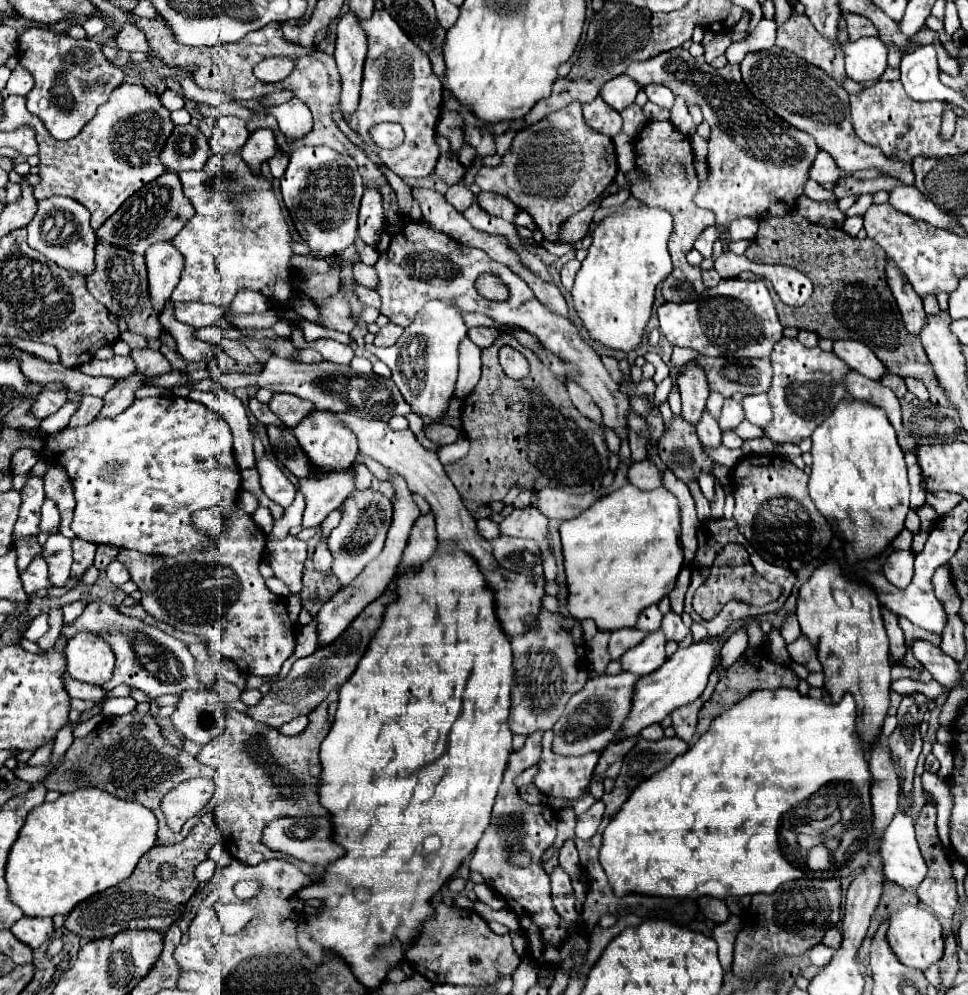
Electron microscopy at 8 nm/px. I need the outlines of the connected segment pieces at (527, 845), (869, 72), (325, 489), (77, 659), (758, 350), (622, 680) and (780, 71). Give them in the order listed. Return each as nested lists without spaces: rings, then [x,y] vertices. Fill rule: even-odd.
[[[542,731],[532,733],[526,739],[526,745],[510,755],[508,769],[504,773],[504,781],[498,789],[498,797],[492,809],[492,819],[490,825],[486,827],[482,839],[478,841],[472,859],[470,859],[470,871],[478,871],[484,877],[484,883],[492,889],[496,889],[508,903],[510,909],[516,911],[519,917],[520,927],[528,937],[528,951],[534,957],[536,963],[540,965],[552,965],[552,967],[562,967],[566,971],[572,969],[572,949],[578,945],[582,951],[588,949],[588,937],[580,939],[568,939],[568,929],[566,921],[558,917],[554,911],[552,899],[550,899],[550,879],[540,867],[540,857],[544,849],[548,849],[554,839],[556,839],[556,813],[548,805],[530,805],[526,803],[518,787],[514,785],[514,779],[528,769],[530,765],[536,765],[542,755]],[[526,851],[530,855],[530,865],[518,867],[510,863],[510,855]],[[548,913],[548,915],[546,915]]]
[[[862,37],[846,47],[846,75],[852,81],[872,81],[886,71],[886,45],[878,37]]]
[[[334,473],[324,479],[298,479],[298,483],[300,481],[308,481],[308,485],[304,485],[306,489],[302,491],[306,497],[302,529],[320,525],[326,515],[338,509],[354,489],[352,475],[348,473]]]
[[[78,631],[70,637],[64,653],[68,661],[66,669],[74,679],[102,685],[114,671],[114,651],[92,631]]]
[[[722,279],[714,289],[706,289],[702,299],[692,303],[662,303],[658,307],[660,331],[674,347],[694,349],[700,355],[726,359],[764,359],[782,339],[784,327],[778,321],[772,297],[764,281]],[[726,293],[726,297],[716,295]]]
[[[634,673],[620,675],[594,675],[588,683],[572,695],[554,731],[554,751],[562,755],[584,755],[590,751],[602,751],[608,743],[614,743],[622,733],[622,723],[632,709],[634,687],[640,677]]]
[[[772,47],[760,53],[748,53],[744,57],[742,79],[750,93],[768,105],[778,117],[782,117],[792,127],[812,135],[818,147],[830,153],[842,171],[854,173],[874,167],[882,173],[898,177],[904,185],[914,185],[910,163],[894,163],[894,159],[886,159],[878,147],[870,147],[858,139],[850,123],[850,95],[838,87],[822,69],[810,65],[790,51]]]

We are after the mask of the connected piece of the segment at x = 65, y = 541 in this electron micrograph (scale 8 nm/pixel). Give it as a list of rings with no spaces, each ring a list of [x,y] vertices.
[[[54,533],[48,537],[44,543],[44,559],[50,569],[50,583],[54,587],[66,585],[66,579],[70,575],[70,565],[72,565],[72,549],[70,549],[70,539]]]

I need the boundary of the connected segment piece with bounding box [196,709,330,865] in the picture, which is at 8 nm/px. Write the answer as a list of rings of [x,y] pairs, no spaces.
[[[228,709],[226,731],[206,743],[196,755],[198,763],[210,769],[212,779],[222,779],[224,795],[214,809],[222,829],[222,845],[234,859],[246,865],[258,865],[260,861],[276,859],[276,855],[280,857],[280,853],[262,843],[262,833],[274,819],[310,815],[330,817],[330,813],[320,805],[320,781],[314,779],[310,785],[300,785],[294,775],[286,773],[278,765],[278,753],[282,751],[280,739],[282,737],[274,727],[254,721],[236,709]]]

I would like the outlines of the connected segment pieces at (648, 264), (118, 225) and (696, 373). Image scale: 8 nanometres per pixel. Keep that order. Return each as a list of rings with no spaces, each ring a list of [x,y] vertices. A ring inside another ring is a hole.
[[[624,207],[596,223],[588,257],[576,273],[572,289],[574,309],[592,339],[610,349],[630,351],[642,343],[644,327],[651,317],[656,285],[670,275],[672,261],[668,239],[672,215],[660,207]]]
[[[162,173],[158,179],[146,183],[132,197],[128,197],[122,207],[96,231],[96,235],[112,245],[126,247],[134,253],[144,255],[144,251],[156,241],[174,239],[180,229],[192,219],[194,207],[182,193],[182,183],[176,173]]]
[[[694,361],[686,363],[684,373],[678,377],[678,389],[682,395],[682,419],[696,427],[706,409],[706,399],[710,391],[704,371]]]

